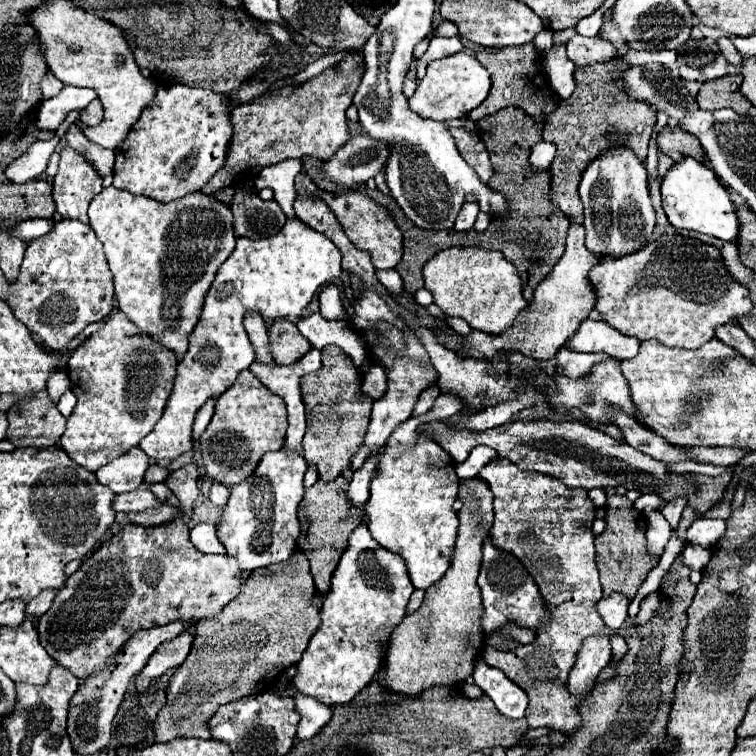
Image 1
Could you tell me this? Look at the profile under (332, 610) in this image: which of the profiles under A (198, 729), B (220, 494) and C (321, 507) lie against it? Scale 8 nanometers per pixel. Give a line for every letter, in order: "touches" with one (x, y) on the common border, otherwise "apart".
A: touches (312, 636)
B: apart
C: touches (341, 555)

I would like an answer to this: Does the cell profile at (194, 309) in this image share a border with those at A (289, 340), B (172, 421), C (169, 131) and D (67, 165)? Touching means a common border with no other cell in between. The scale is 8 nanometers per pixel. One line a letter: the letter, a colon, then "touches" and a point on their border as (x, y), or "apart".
A: apart
B: touches (206, 296)
C: touches (151, 197)
D: touches (90, 202)

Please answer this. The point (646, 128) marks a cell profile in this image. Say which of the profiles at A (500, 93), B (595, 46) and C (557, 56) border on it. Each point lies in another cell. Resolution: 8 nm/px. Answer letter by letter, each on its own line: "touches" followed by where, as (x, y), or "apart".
A: touches (552, 112)
B: touches (596, 63)
C: touches (574, 86)

